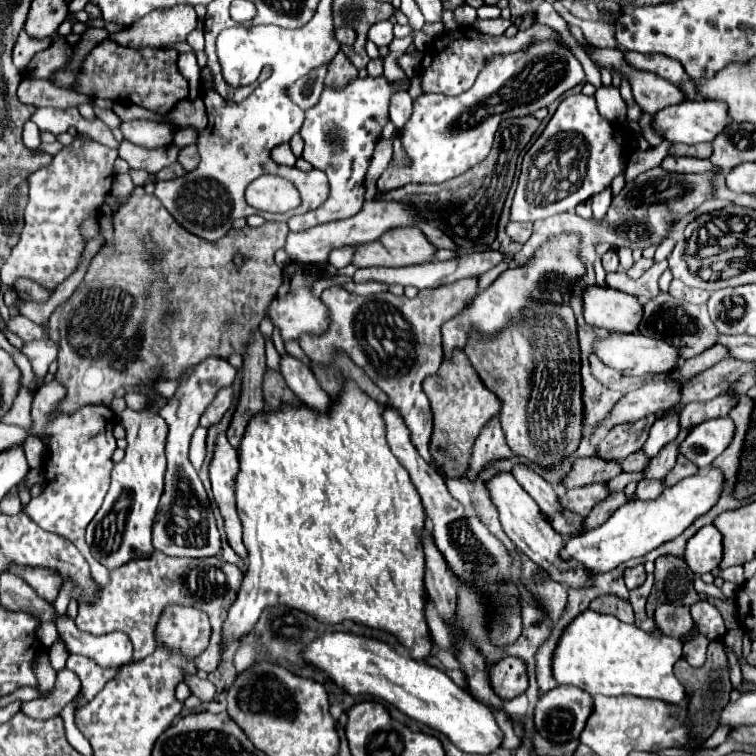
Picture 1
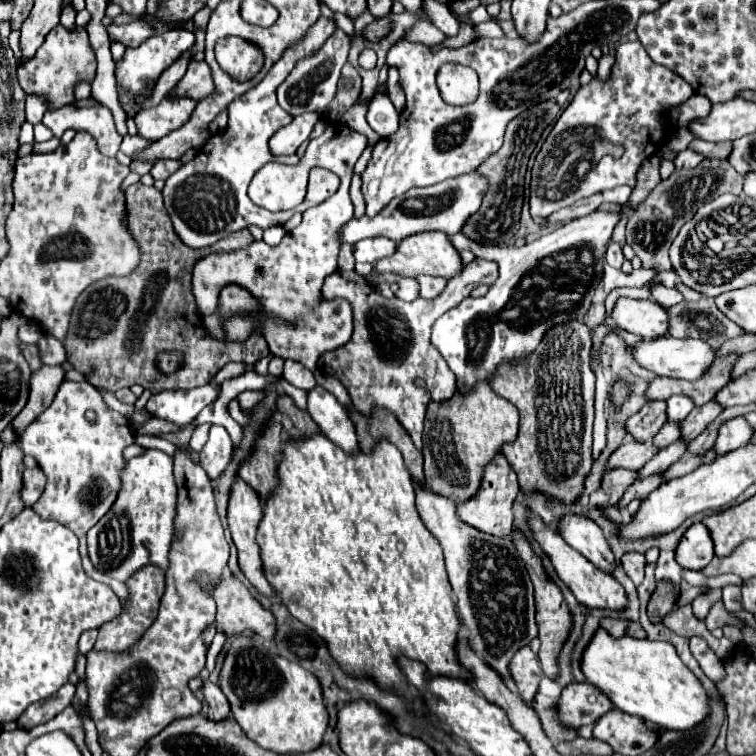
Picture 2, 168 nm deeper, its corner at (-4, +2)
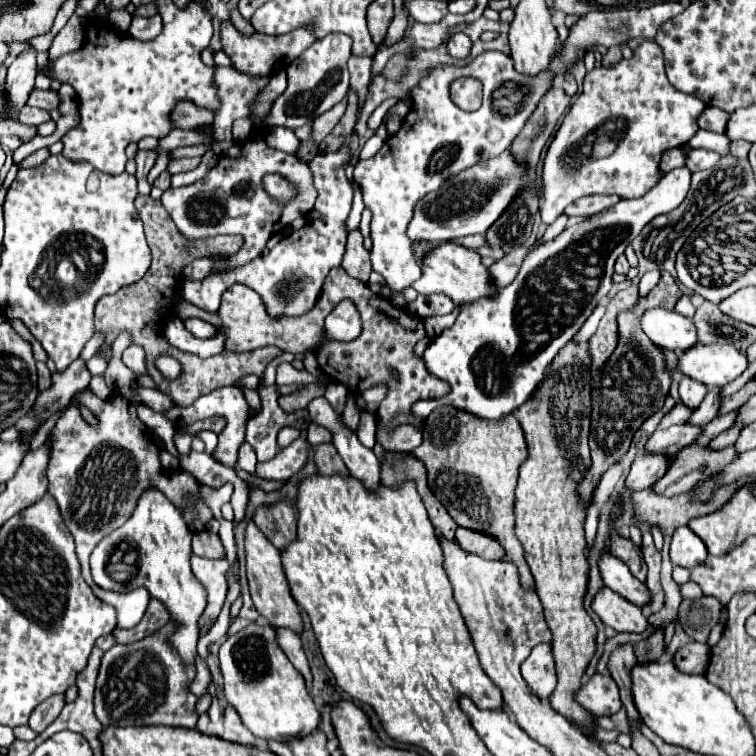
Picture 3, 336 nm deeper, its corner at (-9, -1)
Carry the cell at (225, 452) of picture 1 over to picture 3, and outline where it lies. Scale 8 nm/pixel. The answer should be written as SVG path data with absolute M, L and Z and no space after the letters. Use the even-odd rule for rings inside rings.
M249 521L245 527L245 555L247 555L247 581L249 581L251 597L253 597L257 611L263 617L267 617L271 625L287 627L287 629L293 629L295 633L299 633L303 623L301 623L299 607L297 607L295 599L291 597L287 579L283 575L279 549L273 547L273 543L265 537L265 533L253 521Z

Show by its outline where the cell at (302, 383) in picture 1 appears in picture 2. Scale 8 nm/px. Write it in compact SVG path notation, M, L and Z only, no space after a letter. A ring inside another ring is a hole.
M322 386L308 392L308 414L330 442L338 444L344 452L358 452L356 430L346 408Z

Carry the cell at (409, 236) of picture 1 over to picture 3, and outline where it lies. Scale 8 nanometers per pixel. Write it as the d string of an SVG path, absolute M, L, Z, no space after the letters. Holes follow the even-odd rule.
M443 241L441 245L433 247L421 257L421 277L411 285L415 291L429 295L429 293L443 293L449 295L457 305L473 303L475 299L491 293L491 281L487 275L487 267L481 263L481 257L463 245L453 241Z

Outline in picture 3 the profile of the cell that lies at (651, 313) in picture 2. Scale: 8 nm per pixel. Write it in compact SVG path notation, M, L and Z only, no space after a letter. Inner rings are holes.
M669 309L645 311L641 315L641 329L657 347L665 347L671 351L685 351L697 341L695 325L691 323L691 319Z

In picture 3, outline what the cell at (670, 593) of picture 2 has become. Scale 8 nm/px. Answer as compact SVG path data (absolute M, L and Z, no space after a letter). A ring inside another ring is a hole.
M657 627L649 639L643 639L641 643L635 645L637 661L647 663L647 661L657 661L661 659L665 649L665 639L663 639L663 627Z

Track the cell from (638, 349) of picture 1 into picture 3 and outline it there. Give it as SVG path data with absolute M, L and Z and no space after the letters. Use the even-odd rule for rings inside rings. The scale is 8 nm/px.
M695 343L677 357L677 371L703 383L707 389L723 387L747 369L745 353L731 345Z

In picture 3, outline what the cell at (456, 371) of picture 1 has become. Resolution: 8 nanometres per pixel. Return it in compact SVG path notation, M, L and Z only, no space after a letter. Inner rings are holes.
M437 407L423 431L423 443L413 451L427 467L429 487L443 503L453 521L461 527L481 529L495 535L523 575L523 583L533 587L533 577L523 559L523 547L513 533L515 527L515 485L517 469L527 457L523 429L513 415L503 419L481 419L455 407Z

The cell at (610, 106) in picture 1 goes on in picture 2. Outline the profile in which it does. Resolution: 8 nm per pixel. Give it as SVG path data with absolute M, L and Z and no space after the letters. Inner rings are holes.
M612 54L602 56L602 58L598 60L598 78L600 78L600 80L606 80L606 78L610 76L612 64L614 64L614 56L612 56Z

